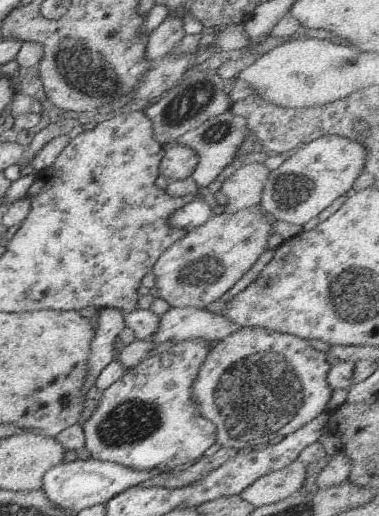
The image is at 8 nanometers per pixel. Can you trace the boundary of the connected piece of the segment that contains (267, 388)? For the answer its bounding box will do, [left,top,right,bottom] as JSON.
[193,326,334,447]

